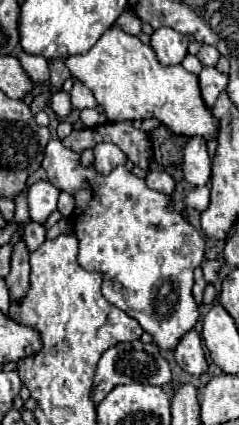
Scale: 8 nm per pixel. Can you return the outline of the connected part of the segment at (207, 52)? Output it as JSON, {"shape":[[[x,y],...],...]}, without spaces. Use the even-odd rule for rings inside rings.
{"shape":[[[203,45],[203,47],[201,47],[201,51],[197,53],[197,59],[201,61],[201,65],[203,65],[203,67],[215,65],[215,63],[217,63],[217,59],[219,59],[219,51],[217,51],[215,47],[211,47],[211,45]]]}

